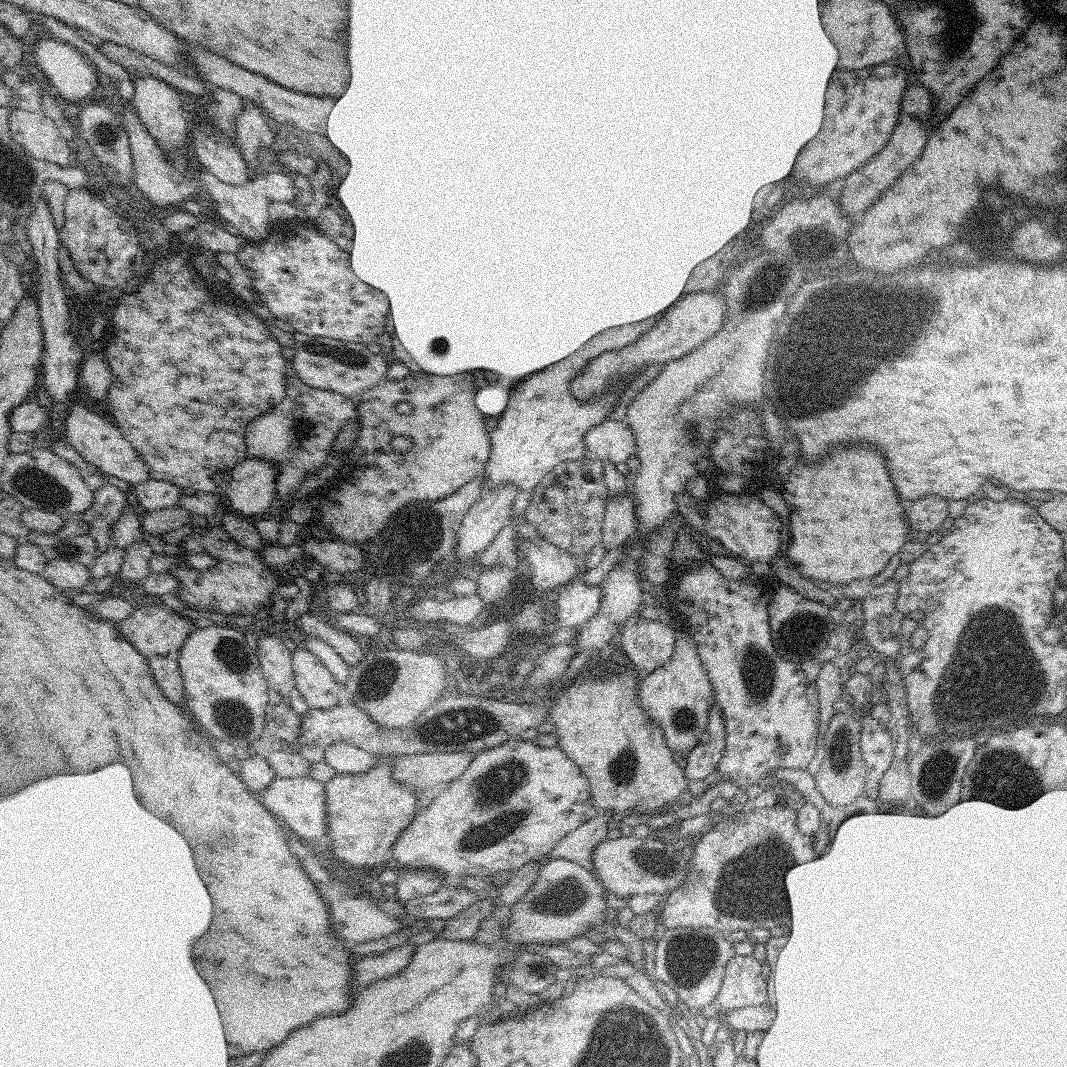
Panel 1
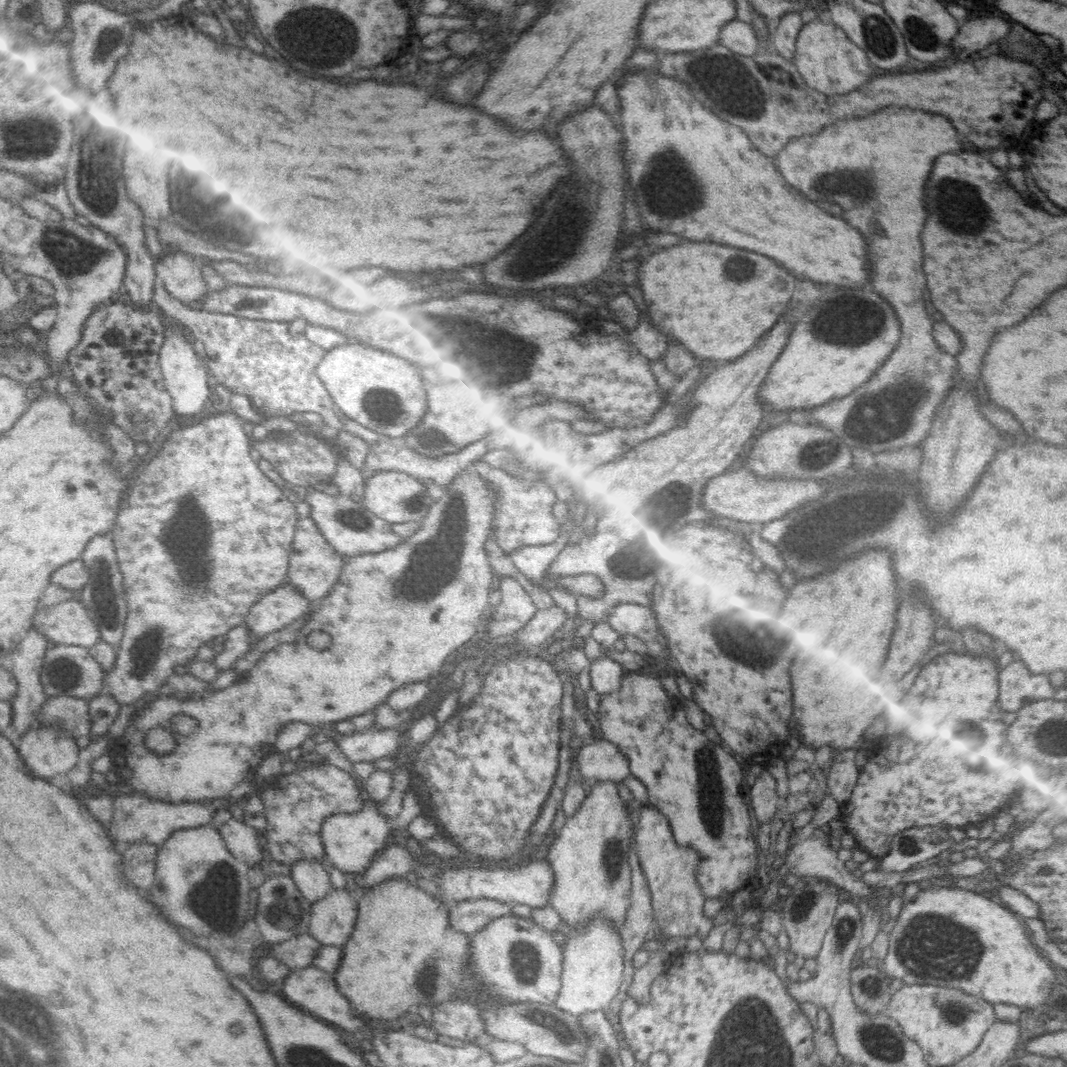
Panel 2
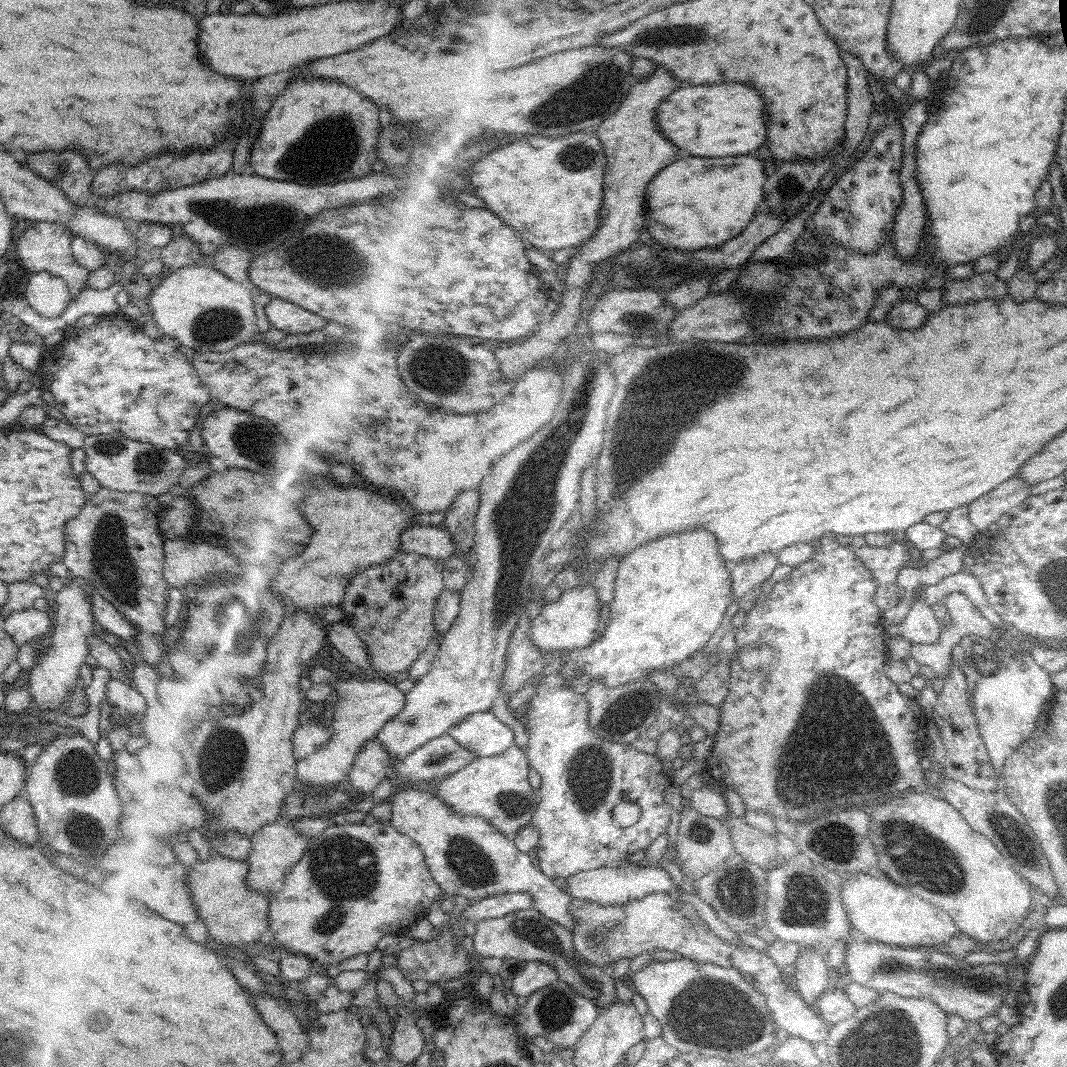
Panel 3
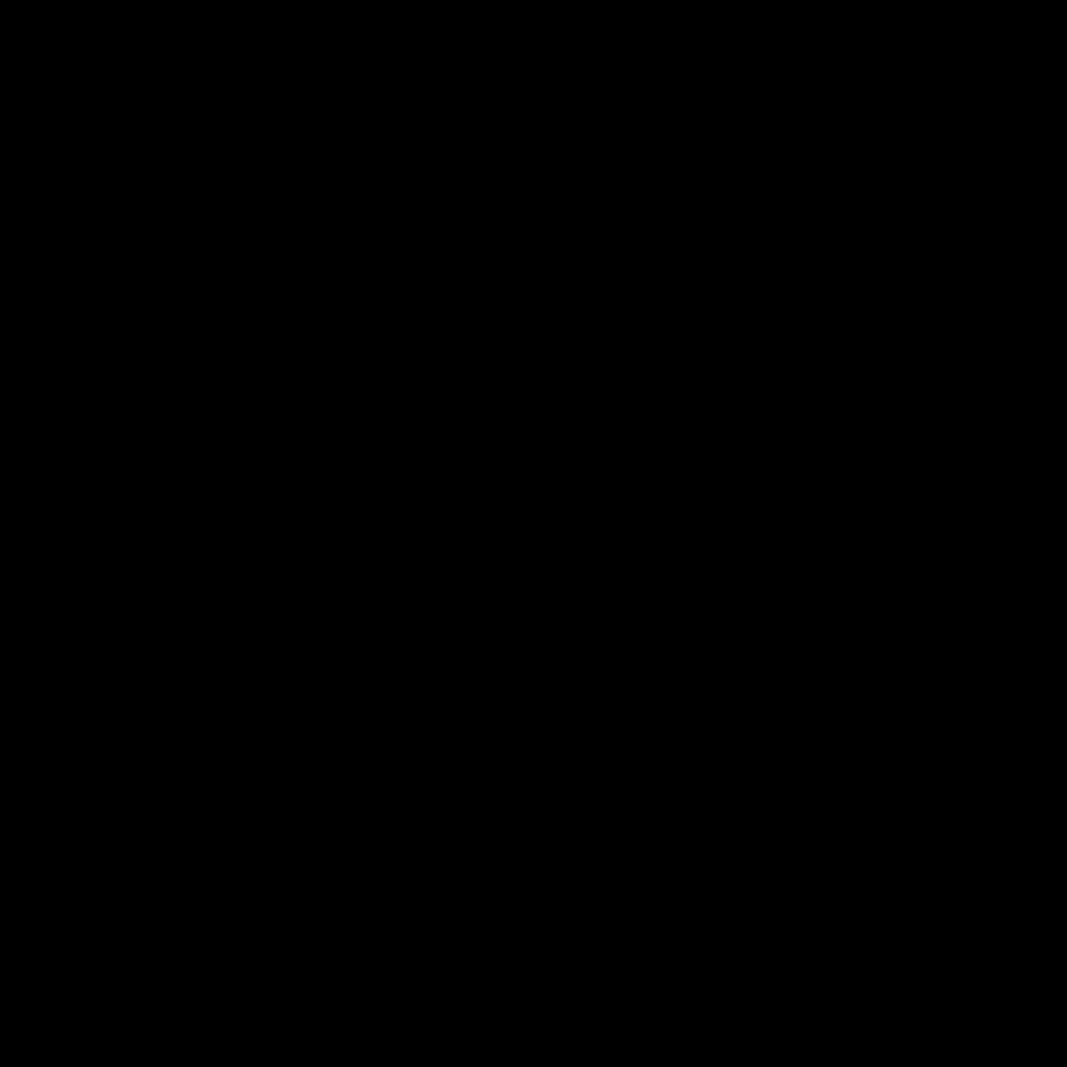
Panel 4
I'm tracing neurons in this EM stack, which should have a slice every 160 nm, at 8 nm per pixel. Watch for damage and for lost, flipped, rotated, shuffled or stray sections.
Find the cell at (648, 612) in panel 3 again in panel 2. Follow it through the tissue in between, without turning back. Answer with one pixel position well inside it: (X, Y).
(833, 638)

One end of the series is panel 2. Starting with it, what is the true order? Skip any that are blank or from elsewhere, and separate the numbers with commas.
2, 1, 3

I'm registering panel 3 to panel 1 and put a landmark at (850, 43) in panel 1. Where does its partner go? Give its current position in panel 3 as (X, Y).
(687, 138)

